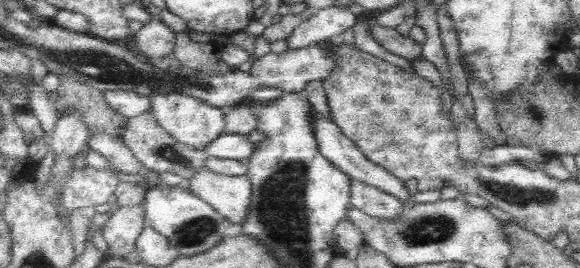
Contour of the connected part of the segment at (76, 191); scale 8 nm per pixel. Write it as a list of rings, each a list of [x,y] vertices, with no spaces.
[[[90,166],[75,169],[60,194],[63,206],[70,213],[75,208],[105,204],[119,182],[109,170],[97,170]]]

